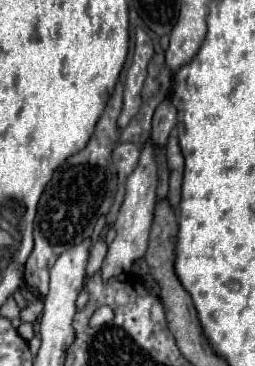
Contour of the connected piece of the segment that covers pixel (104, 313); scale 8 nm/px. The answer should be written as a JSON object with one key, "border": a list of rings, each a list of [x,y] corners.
{"border":[[[101,306],[101,308],[97,308],[97,310],[91,314],[89,326],[97,328],[97,326],[103,326],[103,324],[107,324],[107,322],[111,322],[111,320],[113,320],[113,310],[111,310],[109,306]]]}

